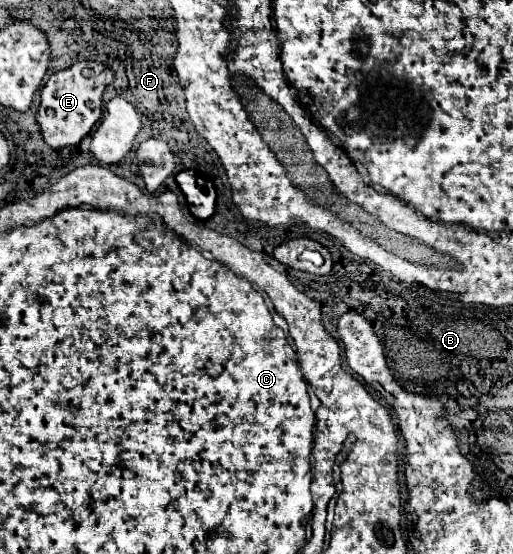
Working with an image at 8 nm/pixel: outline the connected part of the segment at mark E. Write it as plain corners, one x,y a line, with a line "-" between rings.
76,62
68,70
56,72
48,78
42,88
42,100
36,122
40,126
44,142
52,150
76,146
92,130
92,126
102,114
102,92
112,82
112,78
112,70
98,62

